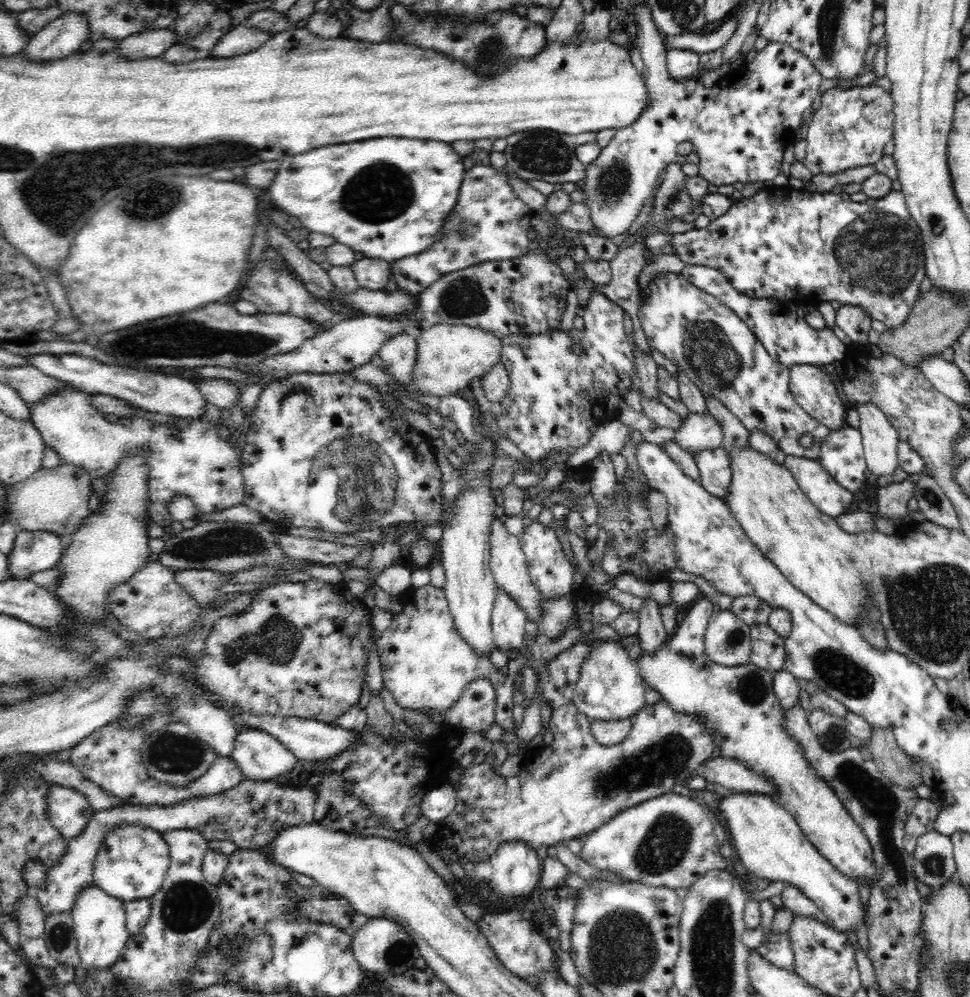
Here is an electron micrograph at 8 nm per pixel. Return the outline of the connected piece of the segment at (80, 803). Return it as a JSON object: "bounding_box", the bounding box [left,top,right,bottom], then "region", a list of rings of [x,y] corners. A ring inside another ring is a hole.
{"bounding_box":[43,783,95,840],"region":[[[58,783],[49,784],[43,804],[48,822],[66,840],[78,834],[95,811],[82,793]]]}

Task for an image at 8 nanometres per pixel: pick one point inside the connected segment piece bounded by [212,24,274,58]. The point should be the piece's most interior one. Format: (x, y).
(242, 39)

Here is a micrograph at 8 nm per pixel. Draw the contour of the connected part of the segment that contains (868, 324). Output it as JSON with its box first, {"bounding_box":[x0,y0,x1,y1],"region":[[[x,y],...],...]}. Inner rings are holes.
{"bounding_box":[835,305,872,347],"region":[[[842,305],[836,310],[835,323],[845,332],[851,342],[860,342],[867,347],[867,334],[872,328],[872,317],[870,317],[868,309],[864,309],[862,306]]]}

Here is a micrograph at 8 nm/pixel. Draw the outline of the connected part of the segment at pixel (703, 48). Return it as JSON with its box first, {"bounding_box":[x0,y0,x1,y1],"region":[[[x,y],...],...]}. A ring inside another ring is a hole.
{"bounding_box":[668,12,739,54],"region":[[[737,12],[722,22],[714,32],[710,32],[710,34],[704,36],[689,33],[676,36],[675,38],[672,37],[668,51],[674,48],[686,48],[697,54],[703,54],[722,49],[731,40],[731,37],[737,30],[737,22],[739,20],[736,17]]]}

